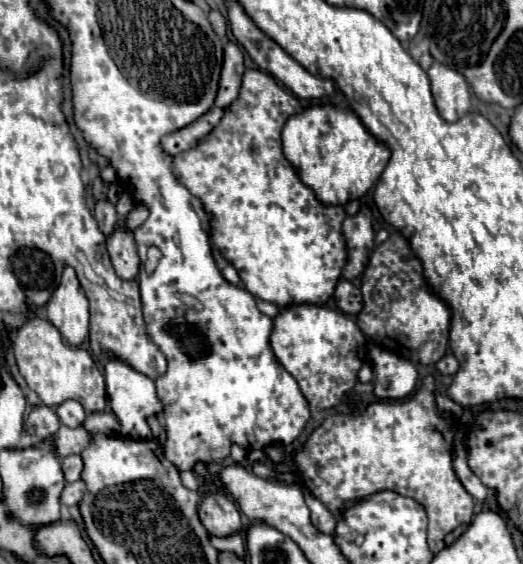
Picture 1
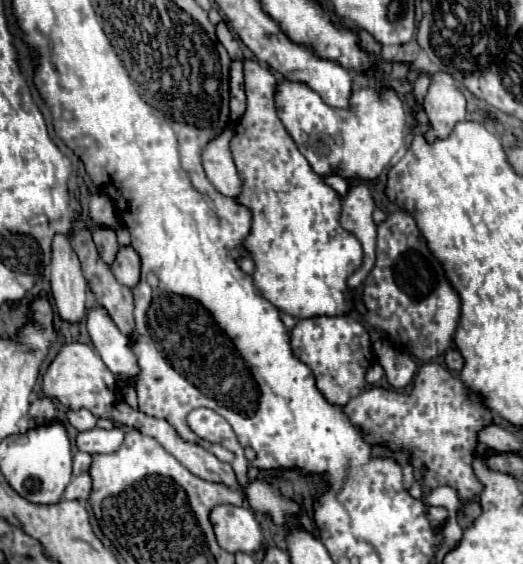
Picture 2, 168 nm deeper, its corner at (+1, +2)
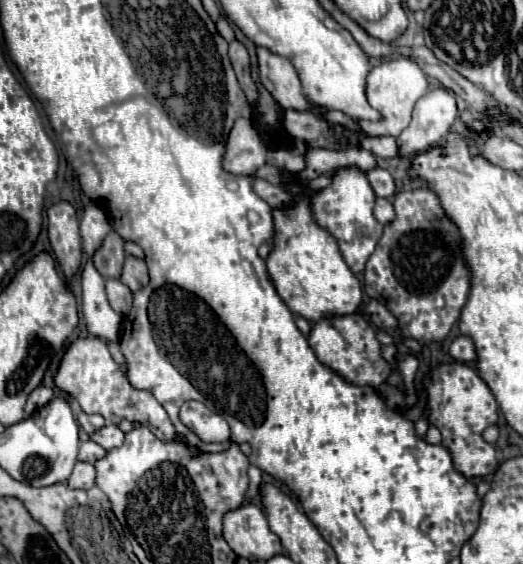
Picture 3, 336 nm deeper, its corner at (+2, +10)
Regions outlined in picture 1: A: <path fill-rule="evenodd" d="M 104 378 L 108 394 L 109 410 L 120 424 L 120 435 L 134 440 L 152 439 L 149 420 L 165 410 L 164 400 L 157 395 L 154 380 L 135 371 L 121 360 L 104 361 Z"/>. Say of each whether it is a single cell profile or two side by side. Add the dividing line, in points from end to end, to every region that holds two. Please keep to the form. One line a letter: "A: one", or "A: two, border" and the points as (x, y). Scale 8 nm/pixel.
A: one

